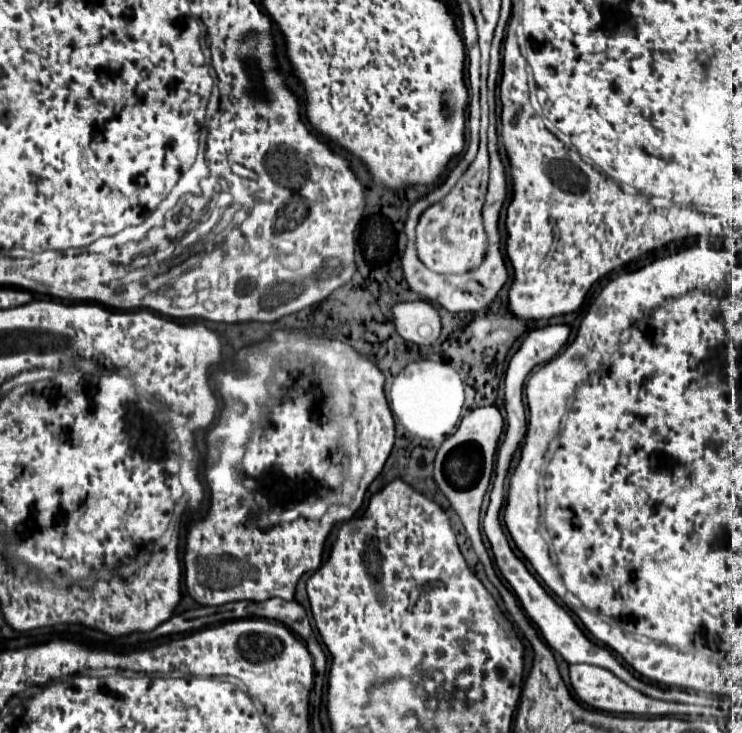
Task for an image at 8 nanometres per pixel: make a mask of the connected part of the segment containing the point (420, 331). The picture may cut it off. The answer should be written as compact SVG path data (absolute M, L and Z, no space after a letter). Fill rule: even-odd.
M426 300L400 302L392 306L392 324L396 332L418 346L430 346L440 336L440 316Z

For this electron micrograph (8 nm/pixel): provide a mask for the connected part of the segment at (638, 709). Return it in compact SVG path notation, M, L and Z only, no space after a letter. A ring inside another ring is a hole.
M572 664L570 666L570 684L576 692L576 696L586 702L588 706L602 710L602 712L614 712L614 714L636 714L636 716L674 716L674 714L688 714L688 716L724 716L720 708L708 708L708 706L690 706L690 704L678 704L678 702L662 702L654 698L646 698L644 694L638 694L638 690L632 690L624 682L618 682L610 670L602 670L598 666L590 664Z

